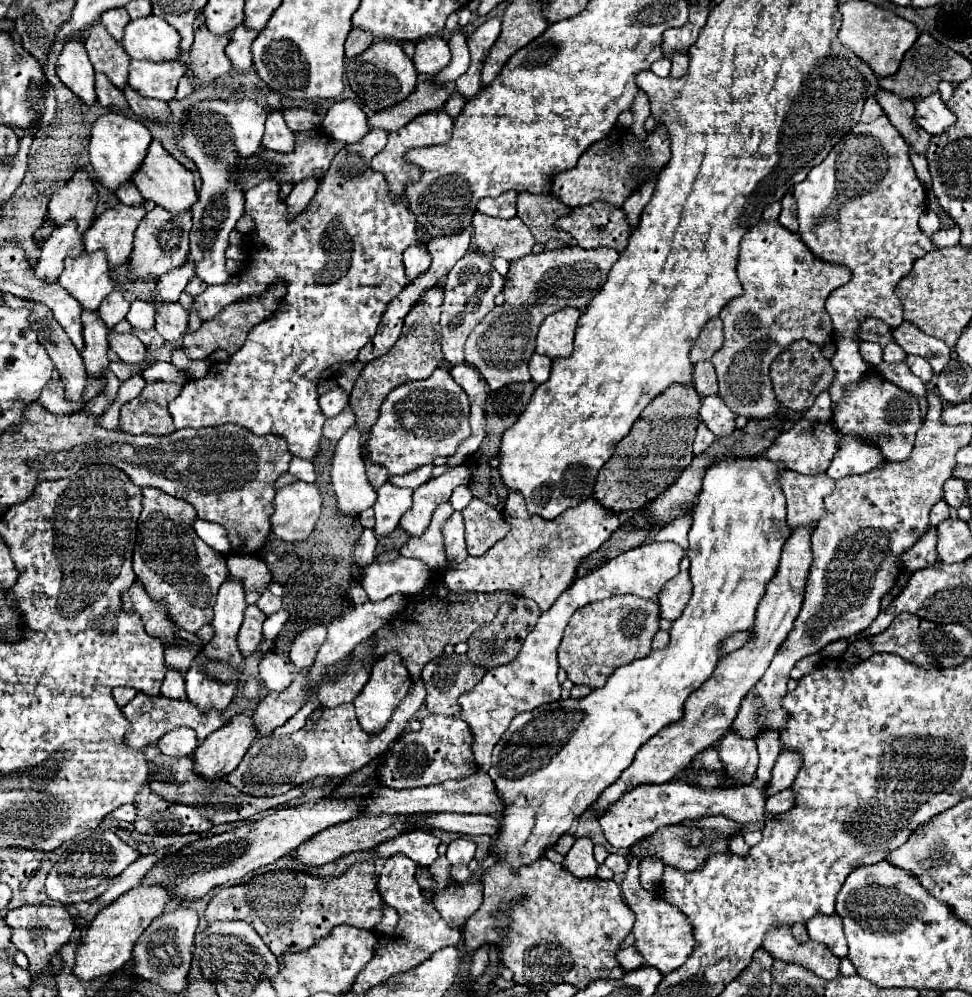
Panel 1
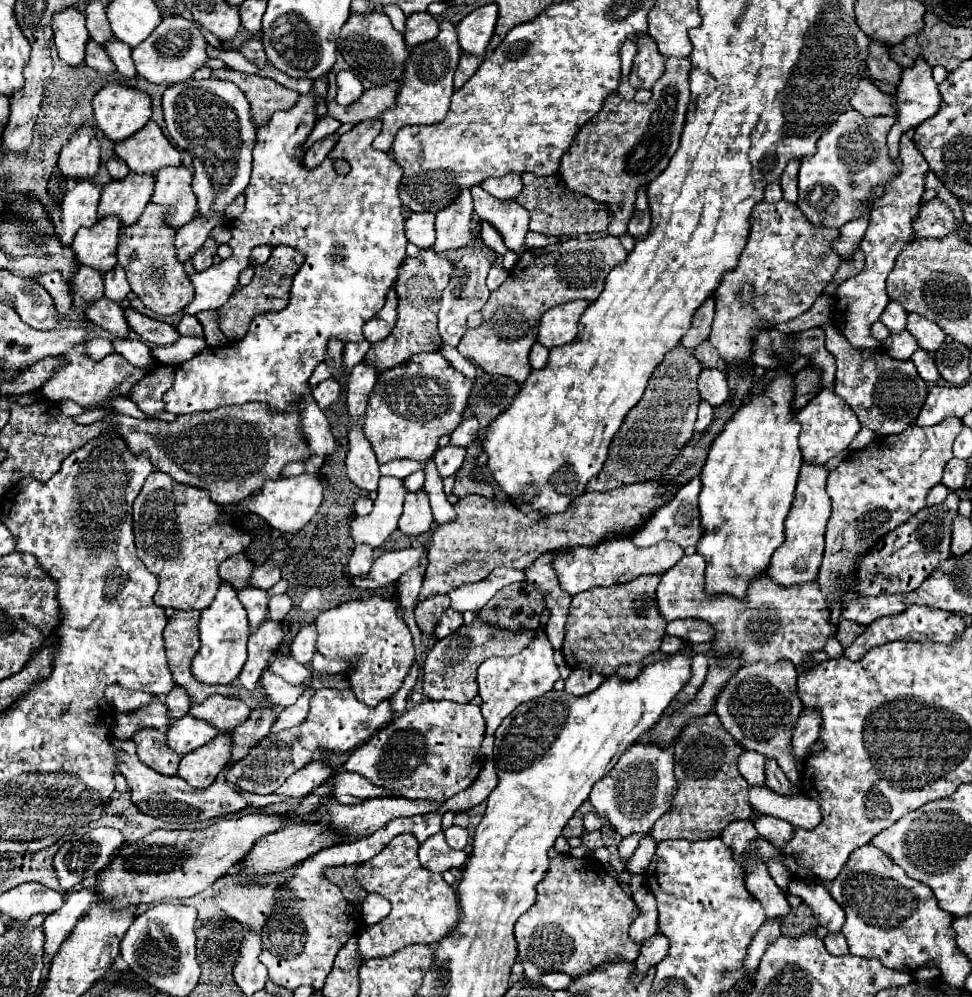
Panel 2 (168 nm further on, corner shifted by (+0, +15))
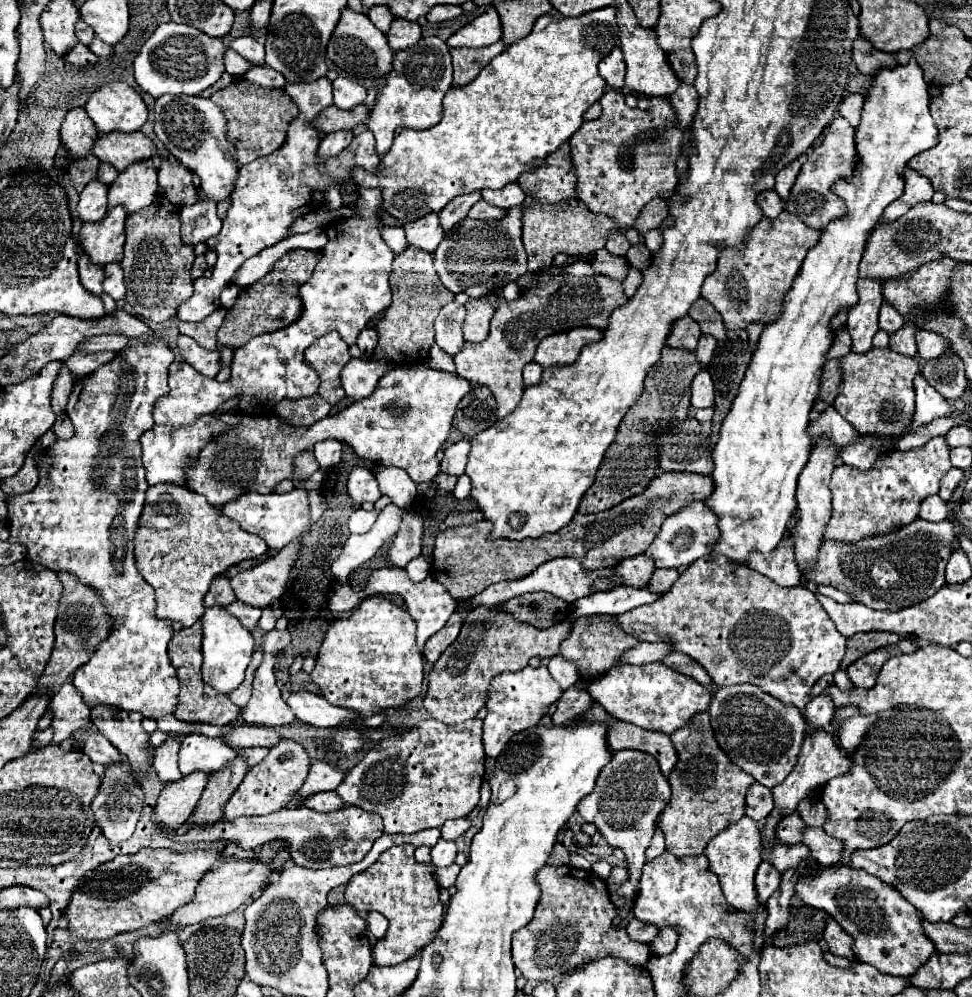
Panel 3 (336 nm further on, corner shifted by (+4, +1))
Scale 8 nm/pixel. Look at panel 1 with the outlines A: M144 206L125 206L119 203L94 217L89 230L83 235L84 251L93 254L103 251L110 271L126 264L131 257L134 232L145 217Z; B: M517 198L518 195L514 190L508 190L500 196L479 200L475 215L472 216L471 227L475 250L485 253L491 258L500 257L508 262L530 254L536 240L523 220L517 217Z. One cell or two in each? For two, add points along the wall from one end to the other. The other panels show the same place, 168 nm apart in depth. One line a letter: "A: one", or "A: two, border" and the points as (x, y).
A: one
B: two, border (476, 211), (478, 210), (493, 217), (509, 218), (516, 216)

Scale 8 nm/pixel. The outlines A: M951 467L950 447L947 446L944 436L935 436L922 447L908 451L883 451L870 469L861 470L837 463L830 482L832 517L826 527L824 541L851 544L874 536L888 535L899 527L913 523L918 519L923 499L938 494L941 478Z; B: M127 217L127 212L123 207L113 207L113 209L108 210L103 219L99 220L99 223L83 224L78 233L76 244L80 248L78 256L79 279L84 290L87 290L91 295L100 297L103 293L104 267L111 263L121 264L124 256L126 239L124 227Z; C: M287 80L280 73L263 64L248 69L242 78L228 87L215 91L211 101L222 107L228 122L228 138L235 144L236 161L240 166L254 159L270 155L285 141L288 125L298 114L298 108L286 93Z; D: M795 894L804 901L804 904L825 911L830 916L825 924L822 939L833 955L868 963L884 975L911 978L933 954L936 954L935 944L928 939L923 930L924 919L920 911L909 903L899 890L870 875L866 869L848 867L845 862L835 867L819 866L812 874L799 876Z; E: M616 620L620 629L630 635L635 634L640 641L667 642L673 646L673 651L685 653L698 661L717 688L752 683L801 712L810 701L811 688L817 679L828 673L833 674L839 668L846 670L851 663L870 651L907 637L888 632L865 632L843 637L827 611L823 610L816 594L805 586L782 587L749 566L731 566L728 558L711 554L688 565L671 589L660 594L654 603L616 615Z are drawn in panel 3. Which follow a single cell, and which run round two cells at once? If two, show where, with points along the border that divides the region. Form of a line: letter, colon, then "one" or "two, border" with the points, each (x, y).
A: one
B: two, border (80, 253), (83, 253), (91, 262), (103, 267)
C: two, border (242, 78), (259, 86), (283, 88), (285, 90)
D: two, border (830, 918), (850, 936), (850, 949), (854, 959)
E: two, border (846, 638), (845, 652), (840, 660), (840, 667)

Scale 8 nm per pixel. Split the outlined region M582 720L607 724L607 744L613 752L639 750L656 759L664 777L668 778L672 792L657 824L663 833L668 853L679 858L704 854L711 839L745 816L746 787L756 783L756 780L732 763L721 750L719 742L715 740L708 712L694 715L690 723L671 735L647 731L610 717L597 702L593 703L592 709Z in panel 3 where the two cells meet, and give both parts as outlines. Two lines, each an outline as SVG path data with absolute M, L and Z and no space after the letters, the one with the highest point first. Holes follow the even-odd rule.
M597 702L593 703L592 709L582 717L582 720L605 722L608 727L607 744L613 752L639 750L647 753L656 759L664 777L669 778L669 774L678 761L677 750L673 746L670 735L647 731L610 717Z
M708 712L694 715L690 723L674 731L670 739L677 750L678 761L669 774L672 794L658 817L657 827L663 833L668 853L679 858L701 855L711 839L745 816L746 787L756 780L732 763L721 750Z

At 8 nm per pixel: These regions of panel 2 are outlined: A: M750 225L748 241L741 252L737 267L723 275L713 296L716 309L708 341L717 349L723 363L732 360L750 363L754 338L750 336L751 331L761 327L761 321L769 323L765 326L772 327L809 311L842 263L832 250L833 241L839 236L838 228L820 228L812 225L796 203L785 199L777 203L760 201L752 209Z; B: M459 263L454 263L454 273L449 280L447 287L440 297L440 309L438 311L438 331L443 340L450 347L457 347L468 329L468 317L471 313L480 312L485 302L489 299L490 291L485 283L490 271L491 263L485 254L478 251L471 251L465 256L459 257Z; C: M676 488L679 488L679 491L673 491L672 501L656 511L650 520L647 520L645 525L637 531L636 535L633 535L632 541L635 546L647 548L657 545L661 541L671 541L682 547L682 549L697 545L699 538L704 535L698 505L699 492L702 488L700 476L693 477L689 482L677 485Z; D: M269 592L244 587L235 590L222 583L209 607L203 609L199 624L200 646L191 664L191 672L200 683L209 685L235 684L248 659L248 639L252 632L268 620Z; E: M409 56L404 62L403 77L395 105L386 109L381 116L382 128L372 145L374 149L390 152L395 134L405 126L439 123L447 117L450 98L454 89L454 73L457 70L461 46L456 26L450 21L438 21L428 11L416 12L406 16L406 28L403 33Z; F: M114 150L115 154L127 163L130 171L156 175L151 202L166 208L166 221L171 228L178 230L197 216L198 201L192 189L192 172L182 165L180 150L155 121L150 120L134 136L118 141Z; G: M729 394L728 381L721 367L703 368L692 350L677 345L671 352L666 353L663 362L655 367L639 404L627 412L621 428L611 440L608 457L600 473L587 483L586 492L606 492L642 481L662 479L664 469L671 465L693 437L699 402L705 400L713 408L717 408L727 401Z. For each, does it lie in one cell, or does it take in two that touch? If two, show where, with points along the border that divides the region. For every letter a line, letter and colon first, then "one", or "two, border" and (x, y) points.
A: one
B: one
C: one
D: two, border (238, 590), (237, 597), (246, 612), (247, 621), (253, 630)
E: two, border (439, 24), (438, 32), (434, 37), (408, 46)
F: two, border (181, 165), (163, 167), (156, 176)
G: two, border (704, 368), (696, 379), (697, 390), (702, 399)

